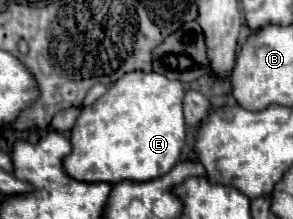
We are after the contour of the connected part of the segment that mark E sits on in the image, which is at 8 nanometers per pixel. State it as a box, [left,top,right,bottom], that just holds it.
[64,70,186,184]

